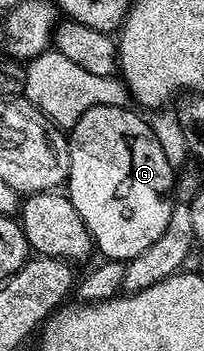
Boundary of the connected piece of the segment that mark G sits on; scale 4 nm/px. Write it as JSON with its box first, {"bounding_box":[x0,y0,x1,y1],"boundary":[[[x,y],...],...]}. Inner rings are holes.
{"bounding_box":[68,104,176,263],"boundary":[[[122,104],[88,108],[68,134],[68,197],[72,208],[76,208],[80,220],[84,220],[97,253],[99,250],[103,259],[124,263],[140,256],[144,248],[152,248],[152,244],[164,236],[164,228],[168,228],[168,220],[172,220],[172,208],[176,205],[176,173],[170,167],[170,158],[161,140],[137,114],[137,109],[126,109],[130,108]]]}

